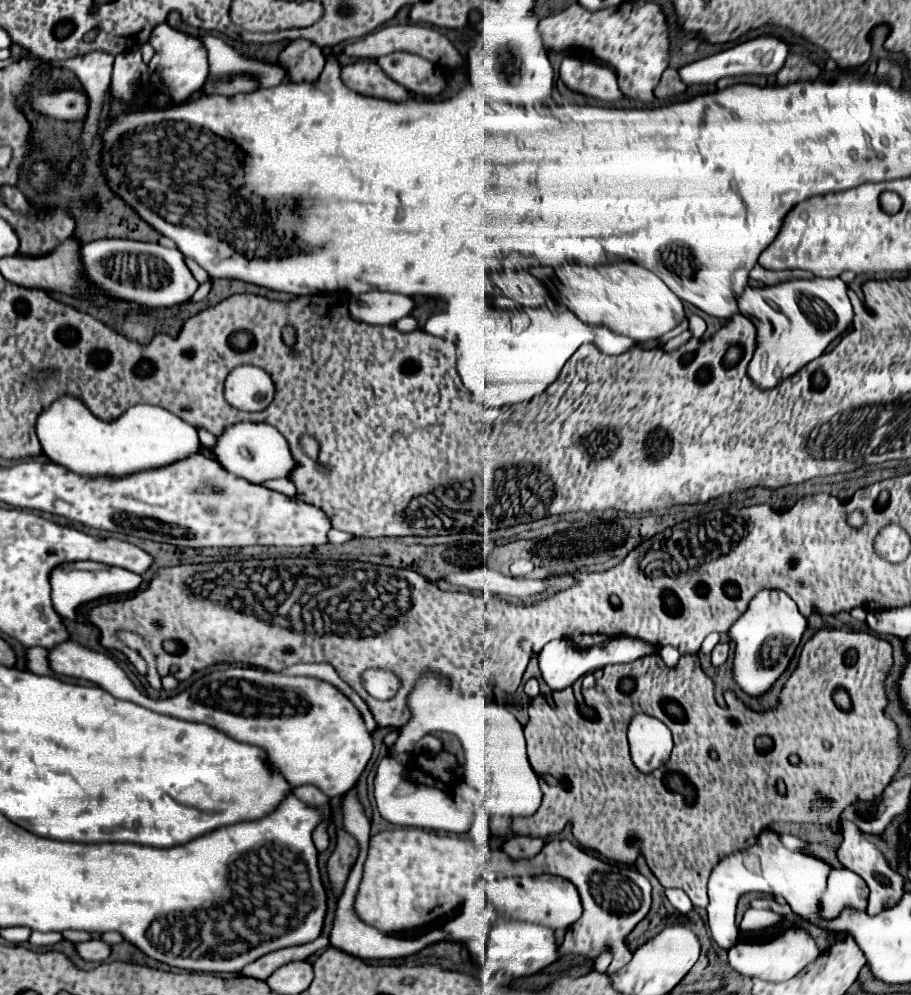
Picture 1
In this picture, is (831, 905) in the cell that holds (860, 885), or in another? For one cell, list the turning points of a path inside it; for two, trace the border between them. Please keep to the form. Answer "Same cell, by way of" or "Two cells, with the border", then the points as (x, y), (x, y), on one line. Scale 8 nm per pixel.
Same cell, by way of (846, 889)

